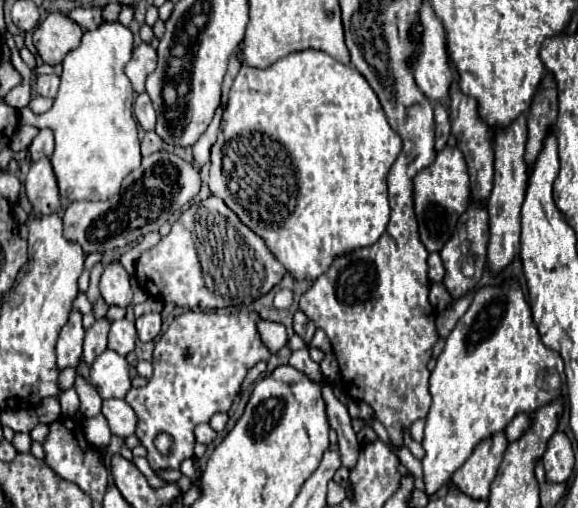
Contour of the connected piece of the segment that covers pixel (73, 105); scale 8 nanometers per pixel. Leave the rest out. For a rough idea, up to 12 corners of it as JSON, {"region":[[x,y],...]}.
{"region":[[102,21],[62,61],[50,111],[62,199],[102,201],[140,163],[134,35]]}

